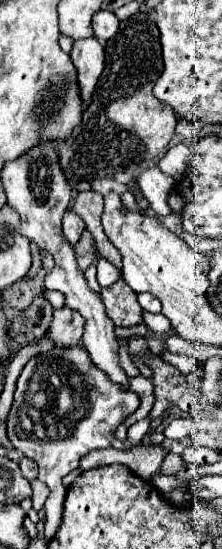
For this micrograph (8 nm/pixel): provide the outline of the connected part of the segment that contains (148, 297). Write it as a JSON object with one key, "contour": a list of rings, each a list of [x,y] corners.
{"contour":[[[150,292],[138,294],[138,302],[140,302],[140,306],[142,306],[146,312],[160,312],[160,310],[162,310],[160,300],[158,300],[154,294],[150,294]]]}

